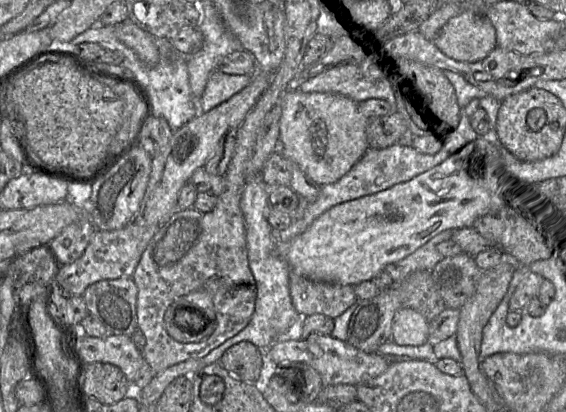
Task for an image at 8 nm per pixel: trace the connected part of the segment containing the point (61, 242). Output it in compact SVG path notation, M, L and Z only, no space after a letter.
M80 220L65 227L49 244L58 264L71 264L79 259L95 230L91 220Z

